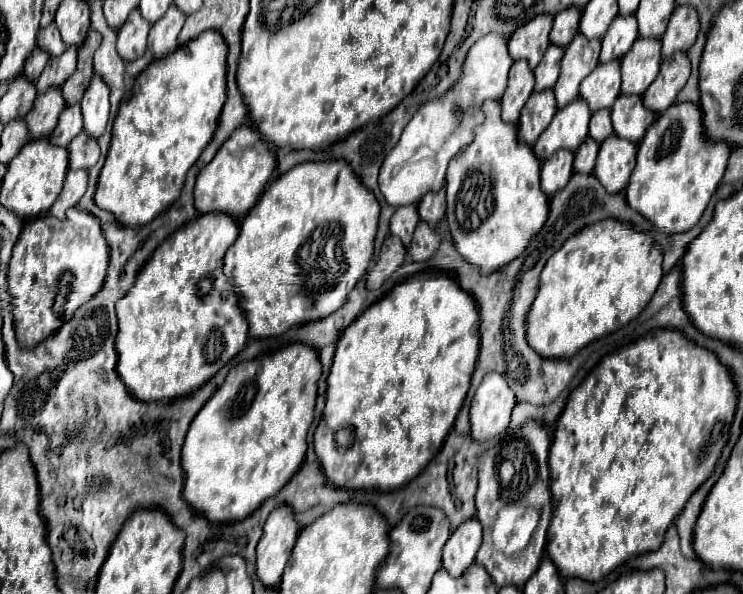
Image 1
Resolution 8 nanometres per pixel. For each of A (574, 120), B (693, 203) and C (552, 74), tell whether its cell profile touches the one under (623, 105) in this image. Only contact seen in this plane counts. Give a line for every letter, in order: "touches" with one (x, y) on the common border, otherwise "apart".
A: apart
B: touches (647, 130)
C: apart

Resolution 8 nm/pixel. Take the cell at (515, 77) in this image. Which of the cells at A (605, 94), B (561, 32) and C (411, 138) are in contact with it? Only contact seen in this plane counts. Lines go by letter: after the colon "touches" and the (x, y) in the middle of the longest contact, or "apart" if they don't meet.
A: apart
B: apart
C: touches (507, 80)

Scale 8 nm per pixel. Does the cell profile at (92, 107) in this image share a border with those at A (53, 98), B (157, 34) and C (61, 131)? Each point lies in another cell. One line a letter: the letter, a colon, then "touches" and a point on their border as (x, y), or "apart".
A: apart
B: apart
C: touches (82, 116)

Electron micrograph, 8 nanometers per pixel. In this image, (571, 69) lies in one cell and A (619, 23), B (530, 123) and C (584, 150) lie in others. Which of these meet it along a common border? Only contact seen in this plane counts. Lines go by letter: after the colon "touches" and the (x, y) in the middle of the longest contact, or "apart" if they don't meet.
A: touches (599, 51)
B: touches (554, 99)
C: apart

